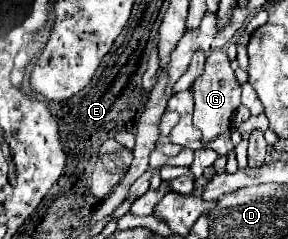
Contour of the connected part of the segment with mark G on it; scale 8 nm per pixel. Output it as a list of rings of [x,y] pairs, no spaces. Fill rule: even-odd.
[[[215,50],[207,56],[205,72],[193,84],[193,98],[195,98],[193,124],[203,132],[205,142],[223,134],[231,126],[231,118],[239,106],[241,86],[233,74],[233,68],[229,66],[229,56],[225,50]]]

